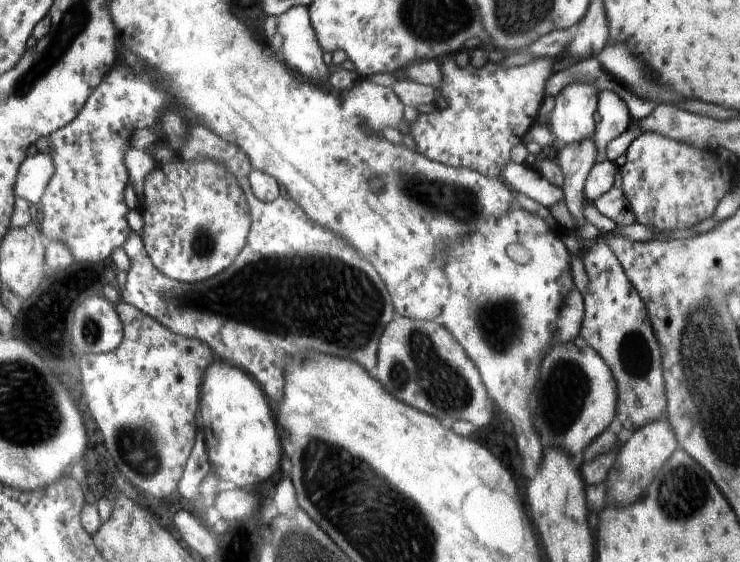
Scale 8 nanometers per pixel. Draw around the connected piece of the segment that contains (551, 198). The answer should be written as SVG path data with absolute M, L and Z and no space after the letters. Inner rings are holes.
M508 163L502 171L501 179L510 184L513 191L526 195L548 210L564 198L561 187L550 184L528 164Z

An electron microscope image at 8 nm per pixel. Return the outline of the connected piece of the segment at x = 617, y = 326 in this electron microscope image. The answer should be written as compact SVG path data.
M594 240L582 241L585 249L580 257L588 276L588 290L581 293L584 318L579 335L604 357L604 362L616 377L618 427L636 432L650 422L666 421L667 402L660 366L660 348L644 302L624 274L624 268L610 246L606 247Z

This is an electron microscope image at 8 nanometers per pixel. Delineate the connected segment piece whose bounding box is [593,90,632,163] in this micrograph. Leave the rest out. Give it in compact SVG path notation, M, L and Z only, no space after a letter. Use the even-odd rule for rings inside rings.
M613 90L598 92L596 110L601 116L593 135L594 146L596 146L596 163L599 163L600 160L607 159L606 146L610 144L610 140L626 132L632 120L626 102Z

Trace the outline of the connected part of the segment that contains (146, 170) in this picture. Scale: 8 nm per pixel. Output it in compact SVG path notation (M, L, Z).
M128 148L124 154L124 166L128 169L134 192L137 196L137 209L144 206L144 182L152 170L156 168L156 160L147 151Z

